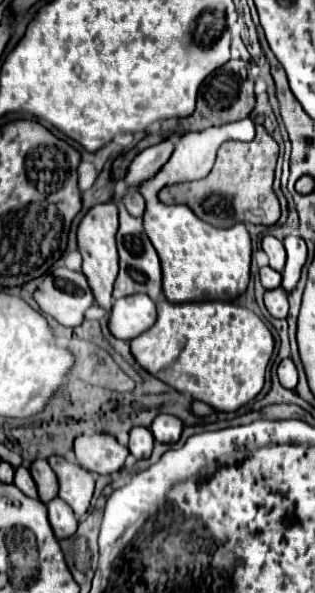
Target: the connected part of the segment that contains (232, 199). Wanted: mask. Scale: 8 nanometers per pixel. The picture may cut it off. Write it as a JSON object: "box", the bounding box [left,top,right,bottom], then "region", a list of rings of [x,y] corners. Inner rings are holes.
{"box":[159,125,281,227],"region":[[[257,125],[257,135],[249,143],[229,141],[223,143],[217,161],[211,173],[199,181],[167,185],[159,191],[159,201],[165,205],[183,203],[187,205],[199,219],[211,223],[213,227],[233,227],[235,223],[261,223],[261,225],[275,225],[281,211],[279,201],[273,191],[273,171],[277,163],[279,145],[275,139]],[[261,201],[261,203],[259,203]]]}

